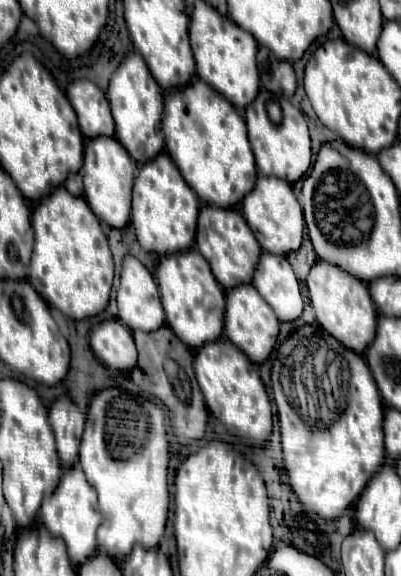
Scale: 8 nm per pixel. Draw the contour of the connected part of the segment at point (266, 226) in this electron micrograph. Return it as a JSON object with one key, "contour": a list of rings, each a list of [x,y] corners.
{"contour":[[[258,175],[256,187],[242,201],[242,213],[264,251],[272,251],[276,255],[286,255],[288,251],[296,251],[300,247],[306,223],[304,223],[302,207],[296,201],[296,195],[288,181]]]}

